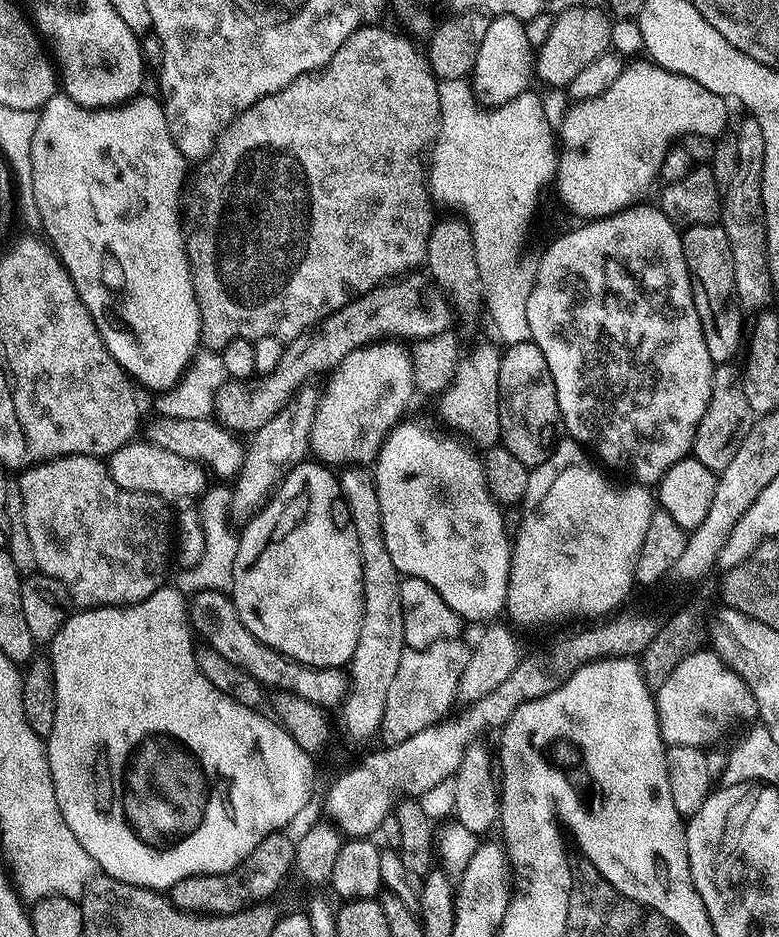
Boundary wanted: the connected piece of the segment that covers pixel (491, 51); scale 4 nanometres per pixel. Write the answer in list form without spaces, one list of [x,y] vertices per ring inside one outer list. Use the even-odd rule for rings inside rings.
[[[510,15],[491,19],[484,40],[479,44],[470,78],[476,99],[483,105],[498,107],[529,89],[529,78],[534,74],[534,46],[530,44],[526,28],[523,21]]]

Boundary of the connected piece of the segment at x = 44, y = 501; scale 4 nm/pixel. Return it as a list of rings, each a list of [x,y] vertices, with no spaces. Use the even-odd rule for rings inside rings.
[[[59,456],[57,460],[50,460],[42,464],[37,464],[34,468],[23,469],[20,476],[20,497],[18,503],[24,508],[26,543],[32,547],[32,556],[36,559],[36,564],[43,575],[54,578],[62,582],[68,591],[68,599],[77,609],[87,610],[90,608],[122,608],[129,604],[137,604],[150,594],[165,587],[168,576],[168,555],[174,552],[174,536],[172,540],[172,512],[169,501],[163,500],[161,496],[152,496],[148,492],[131,492],[122,490],[118,482],[108,473],[107,463],[98,456]]]

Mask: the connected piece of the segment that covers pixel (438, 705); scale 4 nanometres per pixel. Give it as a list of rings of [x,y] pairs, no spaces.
[[[445,638],[425,643],[425,648],[417,652],[405,651],[402,662],[398,662],[398,674],[394,674],[394,682],[390,682],[390,691],[386,694],[386,710],[382,710],[382,722],[380,723],[379,739],[384,739],[385,745],[394,745],[405,742],[414,737],[419,731],[440,723],[449,715],[448,707],[457,703],[460,690],[462,670],[466,670],[466,662],[470,655],[469,645],[463,644],[457,638]]]

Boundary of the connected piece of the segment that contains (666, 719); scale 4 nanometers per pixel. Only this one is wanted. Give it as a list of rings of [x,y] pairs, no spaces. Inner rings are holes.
[[[712,650],[691,652],[662,686],[655,689],[660,737],[668,746],[704,748],[712,744],[731,724],[757,719],[756,699],[747,682]]]

